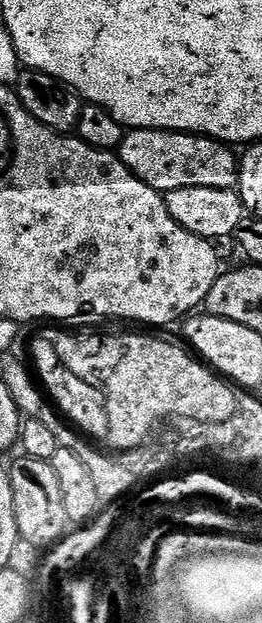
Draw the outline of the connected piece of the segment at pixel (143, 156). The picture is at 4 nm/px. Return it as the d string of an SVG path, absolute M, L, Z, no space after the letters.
M128 130L117 148L120 161L145 185L166 193L173 189L204 187L232 190L239 182L239 159L232 148L205 135L188 135L170 131Z

